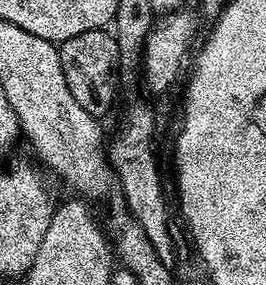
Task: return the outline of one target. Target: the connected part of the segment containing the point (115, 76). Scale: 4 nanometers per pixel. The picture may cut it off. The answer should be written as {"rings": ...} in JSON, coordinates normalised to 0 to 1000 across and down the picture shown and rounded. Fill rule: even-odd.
{"rings":[[[402,102],[308,112],[308,126],[263,126],[263,140],[222,151],[218,172],[233,211],[233,267],[248,267],[248,298],[263,305],[278,351],[293,351],[293,365],[308,365],[308,379],[323,379],[323,393],[368,421],[387,418],[387,400],[414,396],[436,358],[436,298],[459,288],[444,154],[425,123]]]}

